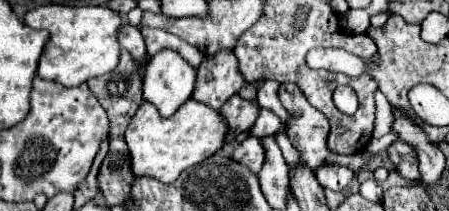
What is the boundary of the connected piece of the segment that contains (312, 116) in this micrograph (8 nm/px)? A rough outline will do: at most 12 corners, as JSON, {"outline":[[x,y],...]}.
{"outline":[[293,83],[279,87],[291,113],[285,133],[311,169],[327,163],[363,167],[371,153],[333,155],[329,123]]}

